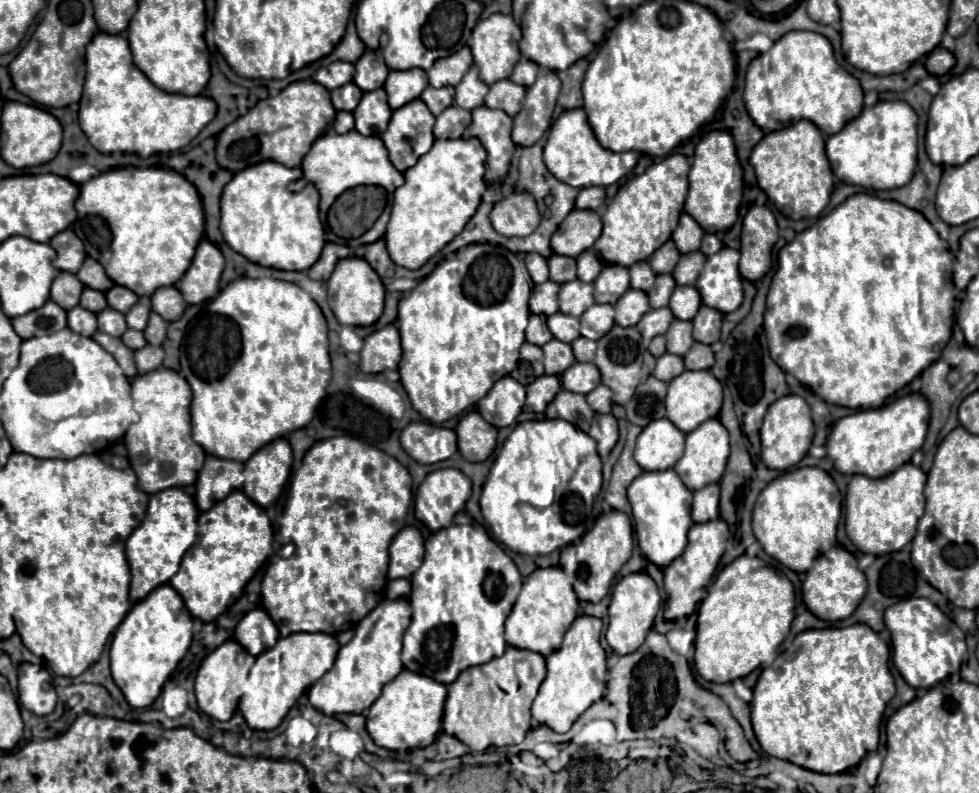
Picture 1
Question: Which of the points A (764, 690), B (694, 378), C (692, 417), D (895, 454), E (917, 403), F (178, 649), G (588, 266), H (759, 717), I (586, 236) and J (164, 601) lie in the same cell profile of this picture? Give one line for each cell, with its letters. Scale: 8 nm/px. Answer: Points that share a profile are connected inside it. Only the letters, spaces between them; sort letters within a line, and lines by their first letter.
A H
B C
D E
F J
G
I

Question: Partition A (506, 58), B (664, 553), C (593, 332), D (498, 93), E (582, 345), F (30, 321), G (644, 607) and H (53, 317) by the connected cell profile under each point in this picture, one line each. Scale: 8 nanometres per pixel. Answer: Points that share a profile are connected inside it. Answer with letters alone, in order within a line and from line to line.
A
B
C
D
E
F H
G

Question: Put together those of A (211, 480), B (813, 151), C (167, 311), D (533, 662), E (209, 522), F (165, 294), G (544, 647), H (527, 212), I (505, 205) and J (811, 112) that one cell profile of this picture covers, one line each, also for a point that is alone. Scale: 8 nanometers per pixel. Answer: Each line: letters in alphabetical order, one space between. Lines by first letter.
A
B
C F
D
E
G
H I
J

